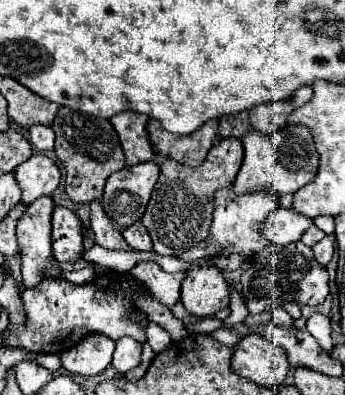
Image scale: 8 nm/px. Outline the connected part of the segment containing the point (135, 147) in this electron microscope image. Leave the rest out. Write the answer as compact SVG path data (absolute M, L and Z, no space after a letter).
M120 112L112 116L110 122L118 132L128 166L134 166L138 162L158 160L158 156L154 156L154 150L150 148L150 140L146 140L148 116L136 112Z

